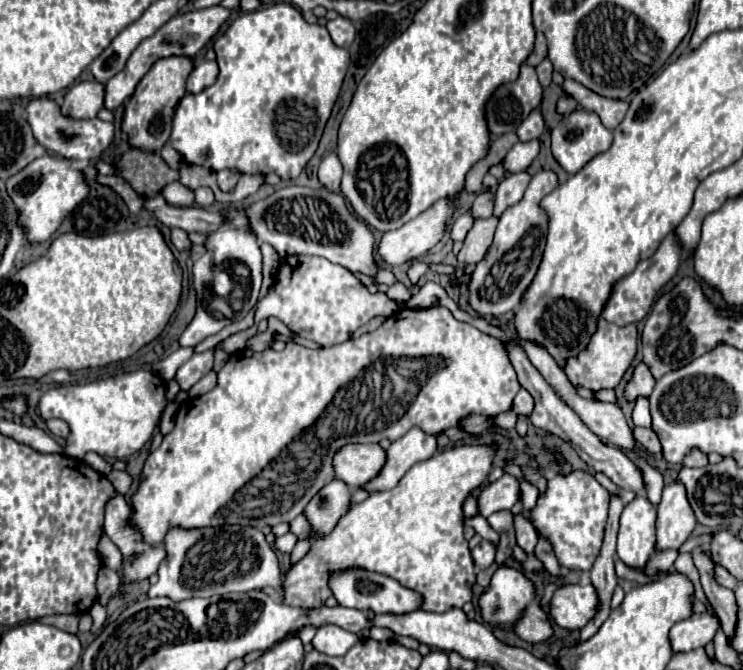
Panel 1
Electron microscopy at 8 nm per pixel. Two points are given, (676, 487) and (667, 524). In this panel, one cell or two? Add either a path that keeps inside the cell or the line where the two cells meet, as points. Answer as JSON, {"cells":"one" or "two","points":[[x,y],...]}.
{"cells":"one","points":[[678,497]]}

